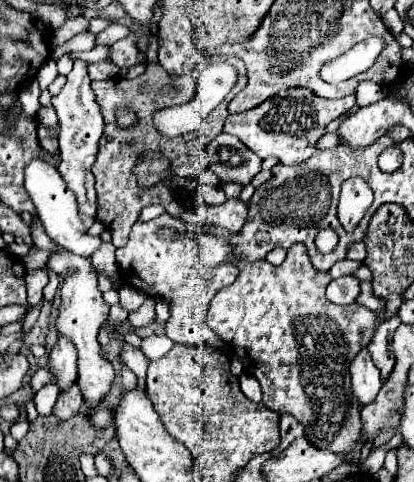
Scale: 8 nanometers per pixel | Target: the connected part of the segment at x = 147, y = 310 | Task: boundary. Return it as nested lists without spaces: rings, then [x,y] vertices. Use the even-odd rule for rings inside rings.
[[[146,297],[144,305],[136,313],[128,315],[130,325],[134,325],[134,327],[146,327],[146,325],[150,325],[154,321],[154,305],[156,305],[154,299],[152,297]]]

